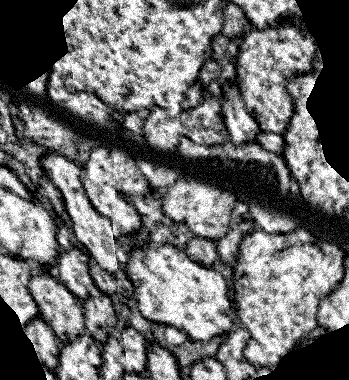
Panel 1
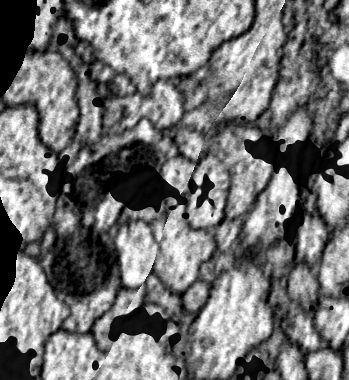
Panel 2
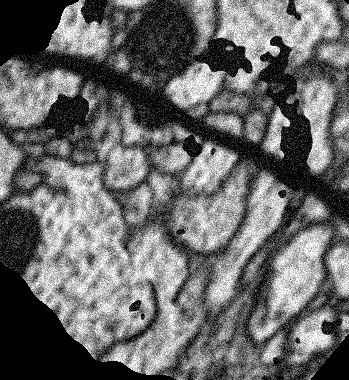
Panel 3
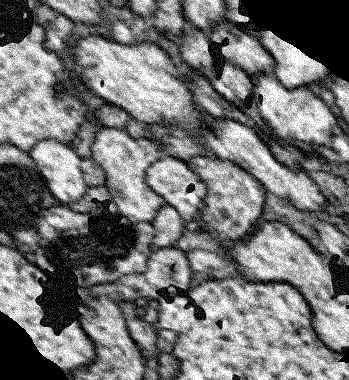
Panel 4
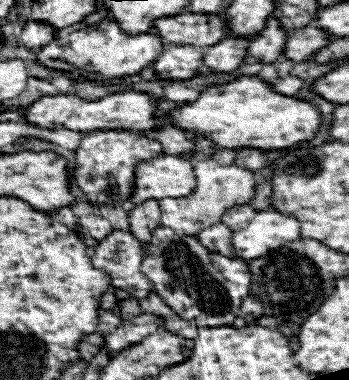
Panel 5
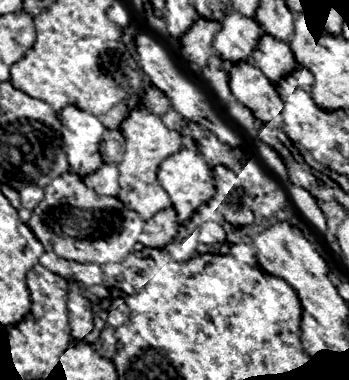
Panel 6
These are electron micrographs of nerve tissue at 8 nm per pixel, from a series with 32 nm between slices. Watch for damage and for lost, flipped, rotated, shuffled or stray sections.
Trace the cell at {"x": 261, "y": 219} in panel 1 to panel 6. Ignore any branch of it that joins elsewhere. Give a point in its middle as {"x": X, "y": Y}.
{"x": 81, "y": 134}

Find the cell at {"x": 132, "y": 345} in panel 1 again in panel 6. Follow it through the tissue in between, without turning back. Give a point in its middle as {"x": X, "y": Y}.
{"x": 180, "y": 13}

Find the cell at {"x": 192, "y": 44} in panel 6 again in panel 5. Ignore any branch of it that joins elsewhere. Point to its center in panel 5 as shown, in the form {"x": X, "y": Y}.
{"x": 268, "y": 48}

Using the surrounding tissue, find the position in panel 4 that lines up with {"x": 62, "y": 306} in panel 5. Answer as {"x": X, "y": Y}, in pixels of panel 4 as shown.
{"x": 214, "y": 351}

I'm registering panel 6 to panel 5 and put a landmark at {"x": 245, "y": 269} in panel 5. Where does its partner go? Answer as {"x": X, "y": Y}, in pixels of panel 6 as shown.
{"x": 63, "y": 174}

